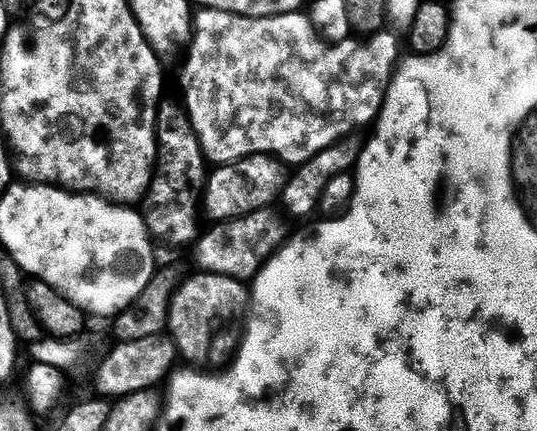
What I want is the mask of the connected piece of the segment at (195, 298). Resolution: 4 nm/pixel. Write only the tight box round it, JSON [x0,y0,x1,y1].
[167,275,249,366]

